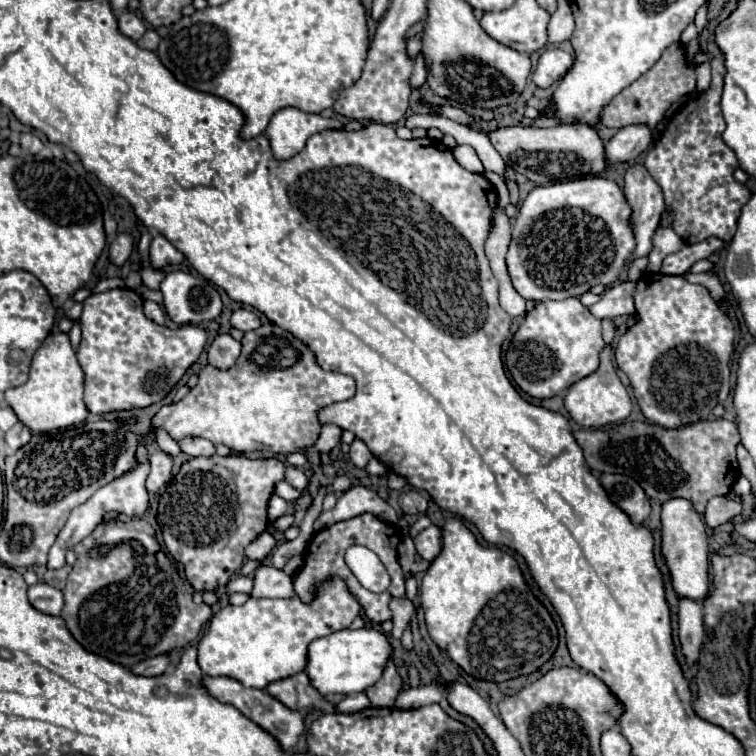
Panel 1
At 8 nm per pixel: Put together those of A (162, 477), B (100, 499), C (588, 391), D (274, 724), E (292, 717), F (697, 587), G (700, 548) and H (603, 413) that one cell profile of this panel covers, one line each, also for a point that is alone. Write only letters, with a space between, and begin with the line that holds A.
A
B
C H
D E
F G

